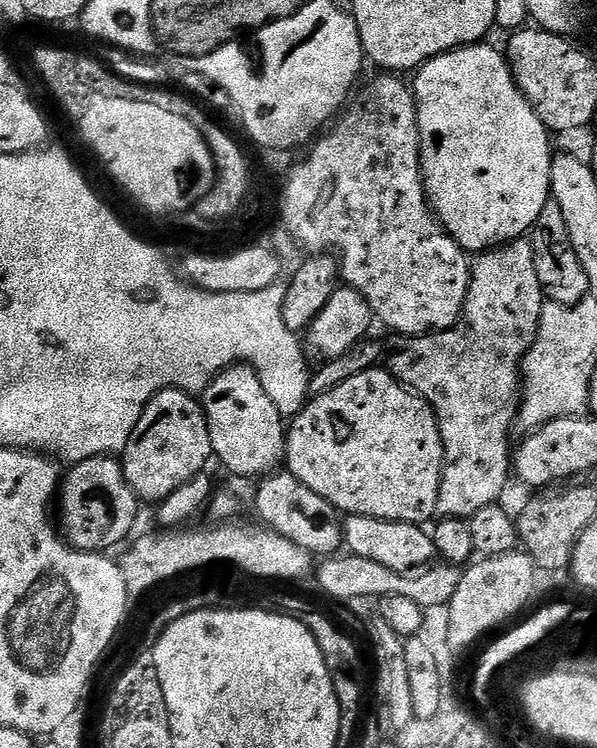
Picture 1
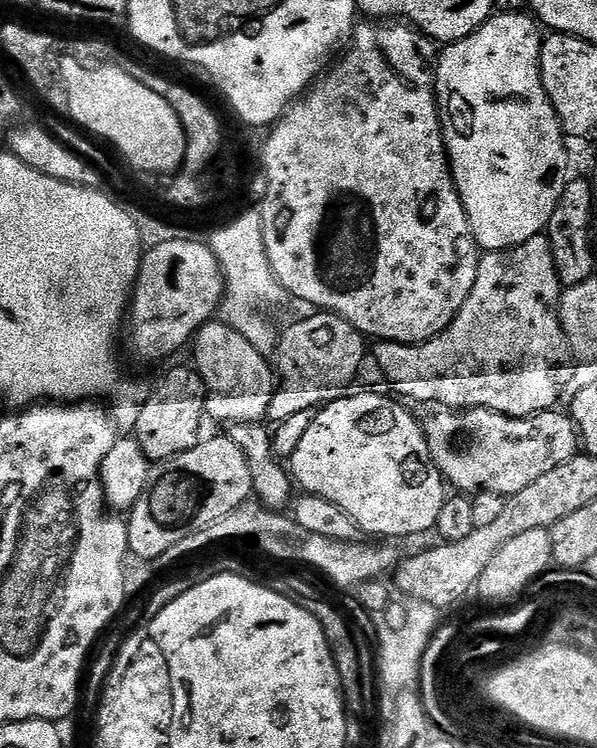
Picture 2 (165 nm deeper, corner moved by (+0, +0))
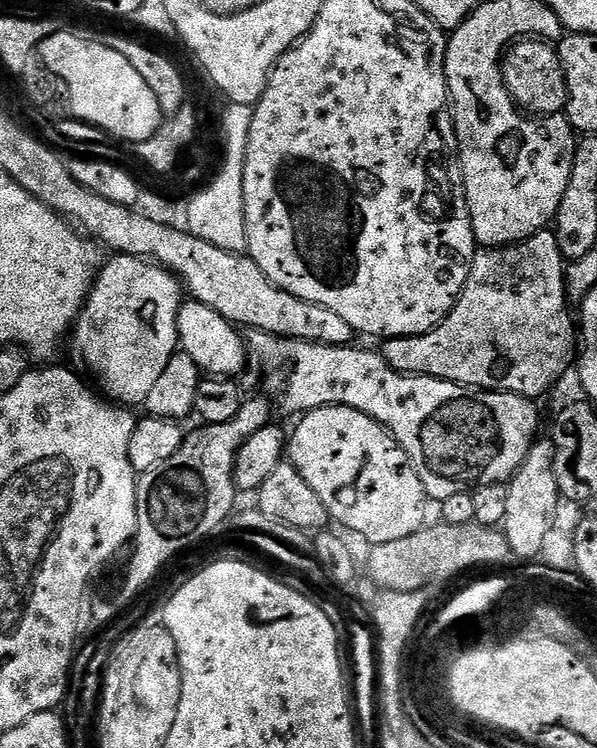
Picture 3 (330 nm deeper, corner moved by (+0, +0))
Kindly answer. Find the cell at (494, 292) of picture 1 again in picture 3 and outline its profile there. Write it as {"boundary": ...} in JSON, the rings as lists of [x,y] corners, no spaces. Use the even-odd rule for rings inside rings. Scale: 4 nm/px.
{"boundary":[[[555,231],[535,232],[530,239],[518,244],[503,248],[481,247],[472,260],[468,281],[448,317],[421,336],[385,339],[382,354],[394,370],[409,372],[411,376],[433,376],[455,384],[537,398],[550,391],[571,364],[573,367],[578,352],[578,328],[573,313],[572,316],[568,313],[568,304],[566,261],[558,250]]]}

